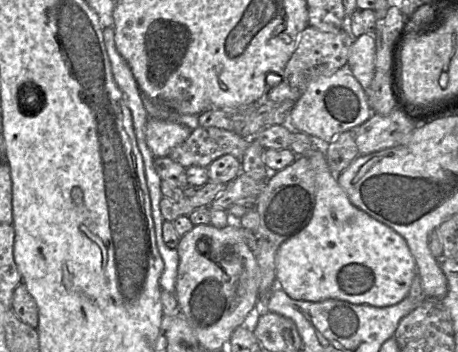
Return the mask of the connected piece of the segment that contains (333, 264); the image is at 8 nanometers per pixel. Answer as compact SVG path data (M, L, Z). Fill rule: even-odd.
M317 143L305 155L315 172L315 204L308 223L284 241L277 252L276 280L281 289L294 300L322 302L337 299L351 304L387 307L408 296L416 275L416 262L405 239L389 226L354 206L345 190L329 169L324 145Z

